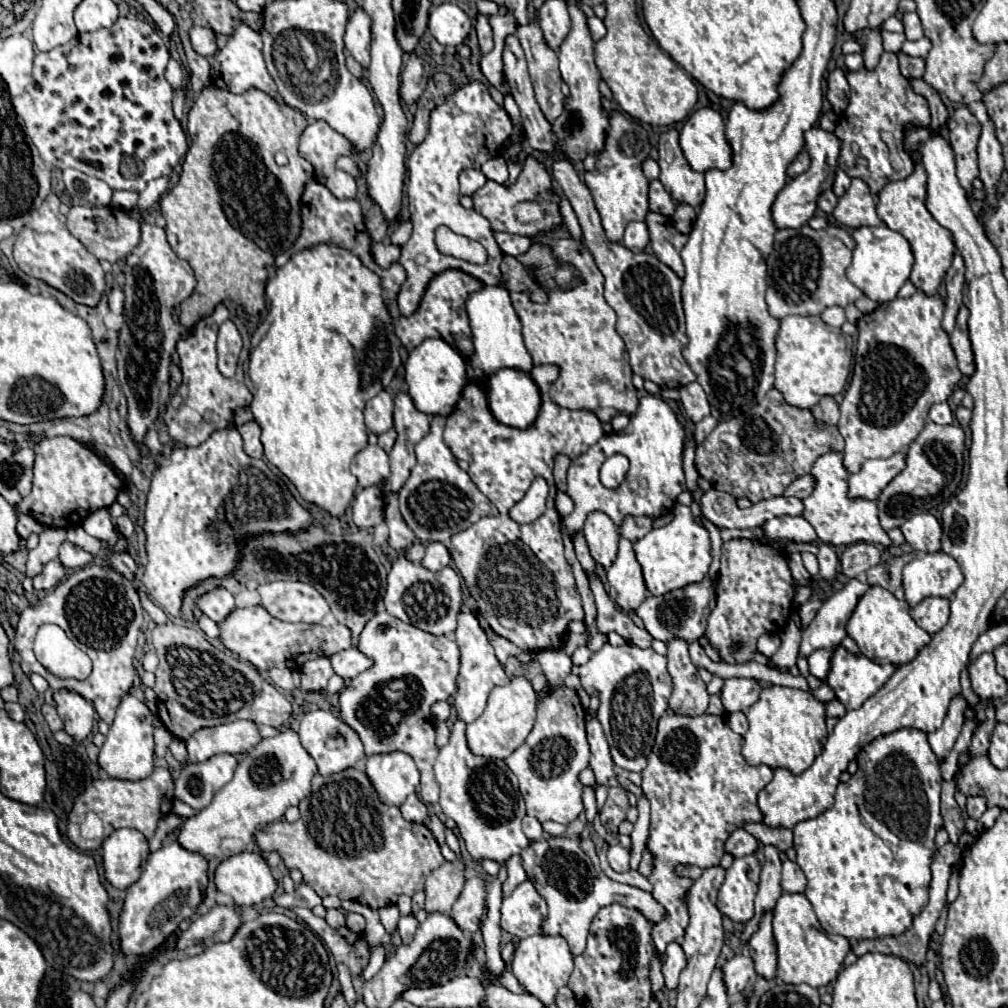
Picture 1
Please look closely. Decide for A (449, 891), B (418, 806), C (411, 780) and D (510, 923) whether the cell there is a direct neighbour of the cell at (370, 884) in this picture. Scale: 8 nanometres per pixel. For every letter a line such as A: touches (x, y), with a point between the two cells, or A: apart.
A: touches (430, 873)
B: touches (406, 819)
C: touches (376, 790)
D: apart

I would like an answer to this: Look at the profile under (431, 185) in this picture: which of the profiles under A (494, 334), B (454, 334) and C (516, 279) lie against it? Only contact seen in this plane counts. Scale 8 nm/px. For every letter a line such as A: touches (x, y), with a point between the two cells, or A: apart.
A: touches (491, 284)
B: touches (435, 276)
C: touches (500, 270)

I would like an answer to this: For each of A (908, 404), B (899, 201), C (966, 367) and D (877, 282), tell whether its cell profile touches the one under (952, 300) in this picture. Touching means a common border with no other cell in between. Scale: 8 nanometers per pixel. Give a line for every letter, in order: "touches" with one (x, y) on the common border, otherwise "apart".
A: touches (942, 318)
B: touches (949, 266)
C: touches (955, 318)
D: apart

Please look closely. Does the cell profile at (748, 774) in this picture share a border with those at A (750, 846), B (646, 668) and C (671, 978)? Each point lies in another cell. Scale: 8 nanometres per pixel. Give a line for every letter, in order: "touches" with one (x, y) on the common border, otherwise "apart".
A: touches (730, 835)
B: touches (653, 741)
C: touches (668, 943)

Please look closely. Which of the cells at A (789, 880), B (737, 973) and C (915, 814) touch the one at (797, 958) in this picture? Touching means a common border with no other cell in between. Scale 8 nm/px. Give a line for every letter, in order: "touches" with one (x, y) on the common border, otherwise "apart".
A: touches (793, 892)
B: apart
C: touches (820, 923)

